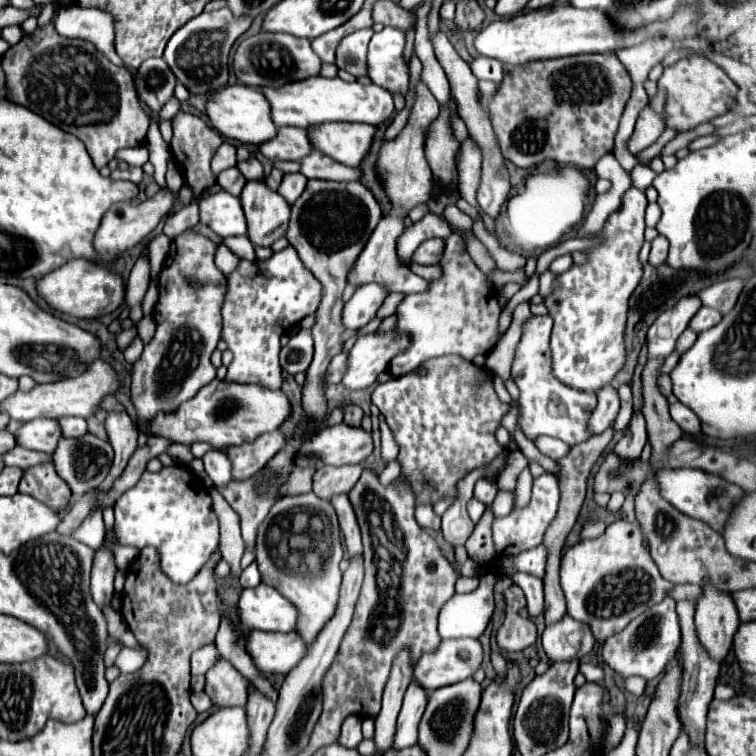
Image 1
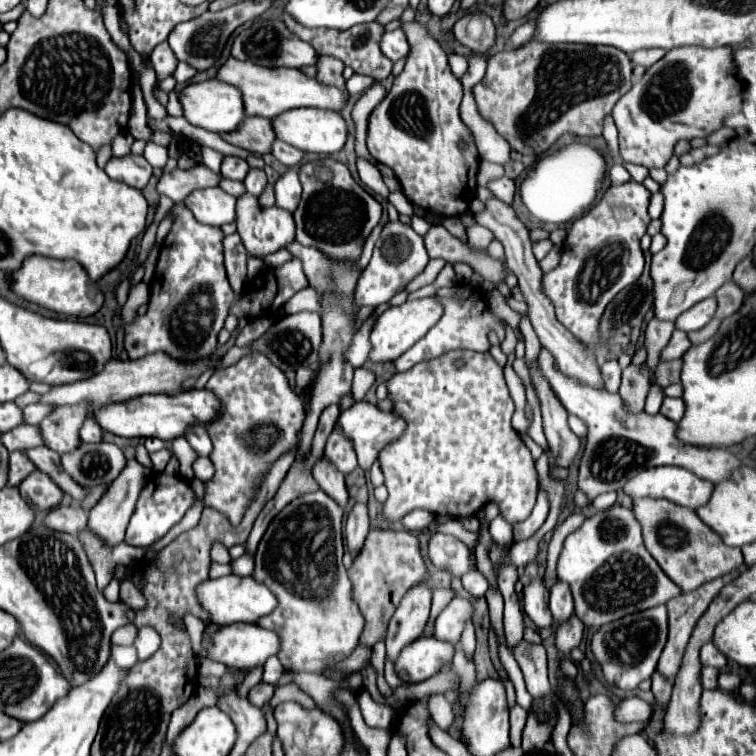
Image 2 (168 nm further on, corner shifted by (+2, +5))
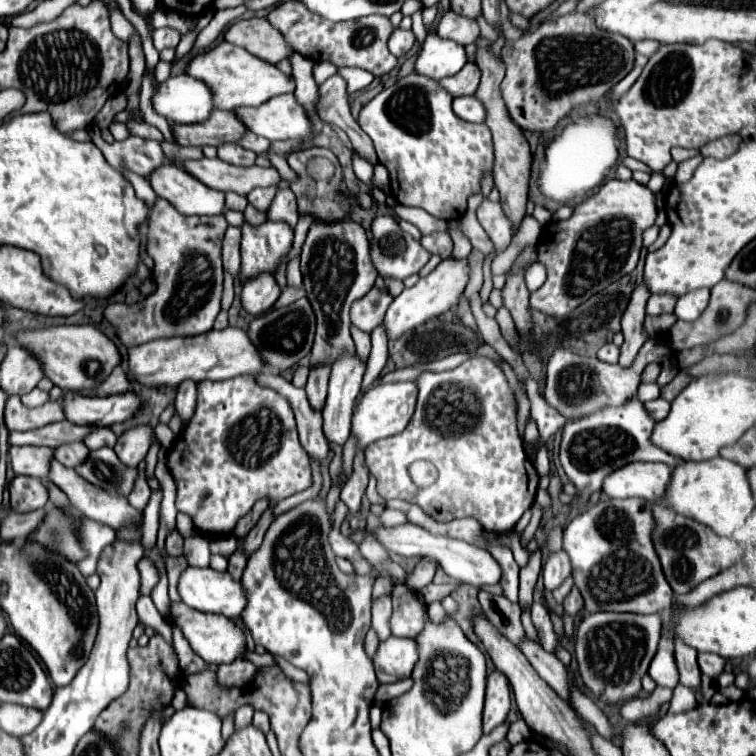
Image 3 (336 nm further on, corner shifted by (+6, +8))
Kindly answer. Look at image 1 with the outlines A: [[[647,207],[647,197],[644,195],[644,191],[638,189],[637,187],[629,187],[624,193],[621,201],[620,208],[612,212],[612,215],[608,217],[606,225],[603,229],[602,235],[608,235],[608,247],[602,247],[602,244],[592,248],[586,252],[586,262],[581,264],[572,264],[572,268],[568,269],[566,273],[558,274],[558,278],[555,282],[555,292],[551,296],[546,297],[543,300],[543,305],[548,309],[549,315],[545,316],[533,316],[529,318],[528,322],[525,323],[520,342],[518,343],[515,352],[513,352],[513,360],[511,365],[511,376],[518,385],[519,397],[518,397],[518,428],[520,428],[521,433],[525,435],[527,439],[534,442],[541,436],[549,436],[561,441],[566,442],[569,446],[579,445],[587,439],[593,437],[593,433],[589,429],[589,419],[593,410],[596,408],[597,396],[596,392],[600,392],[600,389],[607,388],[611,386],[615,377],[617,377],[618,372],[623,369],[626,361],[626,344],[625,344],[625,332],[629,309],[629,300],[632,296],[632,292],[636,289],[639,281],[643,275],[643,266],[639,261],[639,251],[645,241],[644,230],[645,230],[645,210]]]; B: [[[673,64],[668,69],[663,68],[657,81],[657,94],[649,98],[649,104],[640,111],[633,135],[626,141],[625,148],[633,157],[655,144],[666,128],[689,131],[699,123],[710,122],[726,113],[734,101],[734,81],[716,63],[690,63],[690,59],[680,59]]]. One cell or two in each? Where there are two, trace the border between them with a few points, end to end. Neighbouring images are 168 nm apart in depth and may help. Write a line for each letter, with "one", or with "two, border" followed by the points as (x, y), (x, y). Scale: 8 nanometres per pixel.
A: two, border (549, 315), (552, 320), (548, 341), (551, 374), (568, 387), (578, 391), (595, 393)
B: two, border (649, 103), (663, 119), (666, 127)

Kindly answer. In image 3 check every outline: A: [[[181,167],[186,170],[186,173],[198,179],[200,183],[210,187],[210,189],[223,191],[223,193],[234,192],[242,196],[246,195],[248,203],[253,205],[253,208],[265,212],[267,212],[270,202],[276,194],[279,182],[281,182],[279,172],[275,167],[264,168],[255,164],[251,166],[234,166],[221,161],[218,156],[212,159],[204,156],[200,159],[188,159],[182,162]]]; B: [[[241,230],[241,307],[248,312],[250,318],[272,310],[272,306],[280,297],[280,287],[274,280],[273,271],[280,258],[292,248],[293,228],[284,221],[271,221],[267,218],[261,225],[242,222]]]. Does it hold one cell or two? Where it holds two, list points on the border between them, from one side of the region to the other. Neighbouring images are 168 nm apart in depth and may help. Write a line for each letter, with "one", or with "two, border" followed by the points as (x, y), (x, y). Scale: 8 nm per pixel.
A: two, border (277, 187), (275, 185), (258, 186), (247, 196)
B: two, border (272, 274), (268, 271), (262, 271), (242, 281)

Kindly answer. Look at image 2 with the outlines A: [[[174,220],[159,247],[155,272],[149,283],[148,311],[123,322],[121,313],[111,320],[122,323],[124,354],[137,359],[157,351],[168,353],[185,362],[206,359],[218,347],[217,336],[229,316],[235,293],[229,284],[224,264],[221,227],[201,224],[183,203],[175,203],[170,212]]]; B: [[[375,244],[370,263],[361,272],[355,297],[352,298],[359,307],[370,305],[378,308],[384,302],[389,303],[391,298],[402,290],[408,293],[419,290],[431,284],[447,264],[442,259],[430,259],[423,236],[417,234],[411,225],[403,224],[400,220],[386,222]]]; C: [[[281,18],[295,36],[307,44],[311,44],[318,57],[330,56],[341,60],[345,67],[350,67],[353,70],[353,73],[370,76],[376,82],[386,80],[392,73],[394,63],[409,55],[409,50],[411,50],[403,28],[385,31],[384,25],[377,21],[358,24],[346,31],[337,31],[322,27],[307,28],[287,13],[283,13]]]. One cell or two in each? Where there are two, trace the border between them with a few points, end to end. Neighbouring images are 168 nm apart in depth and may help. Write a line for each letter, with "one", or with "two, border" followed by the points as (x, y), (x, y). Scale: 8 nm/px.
A: one
B: two, border (430, 259), (418, 274), (405, 289)
C: two, border (385, 31), (379, 40), (379, 48), (393, 63)

